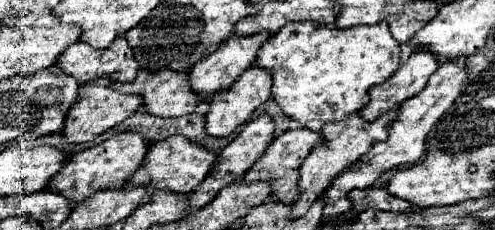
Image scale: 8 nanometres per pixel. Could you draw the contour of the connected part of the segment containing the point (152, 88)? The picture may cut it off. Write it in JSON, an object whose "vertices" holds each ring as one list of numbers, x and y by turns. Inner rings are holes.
{"vertices":[[140,70,134,82,116,82,114,86,124,94,140,94,144,98,144,106,154,116,192,114,194,108,202,102,202,98,190,88,188,72]]}

